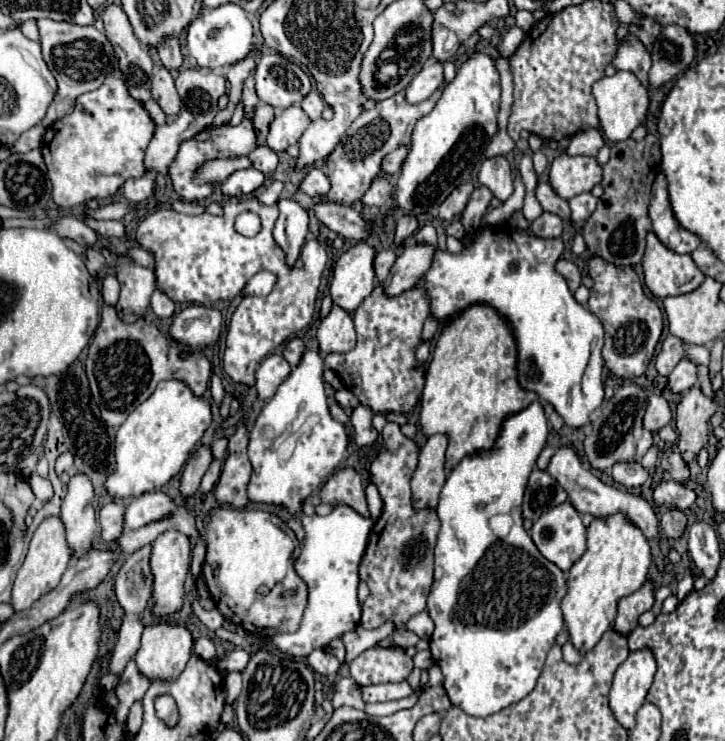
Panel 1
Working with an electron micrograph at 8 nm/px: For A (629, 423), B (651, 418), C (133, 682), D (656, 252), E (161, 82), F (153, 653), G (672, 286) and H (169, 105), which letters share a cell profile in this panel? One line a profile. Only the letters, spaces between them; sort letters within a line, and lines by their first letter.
A
B
C
D G
E H
F

